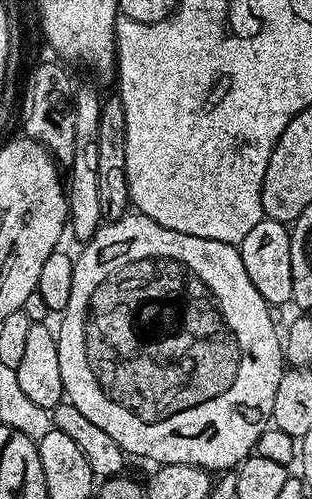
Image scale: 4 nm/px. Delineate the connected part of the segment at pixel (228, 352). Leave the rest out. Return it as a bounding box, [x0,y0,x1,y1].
[56,213,283,473]

